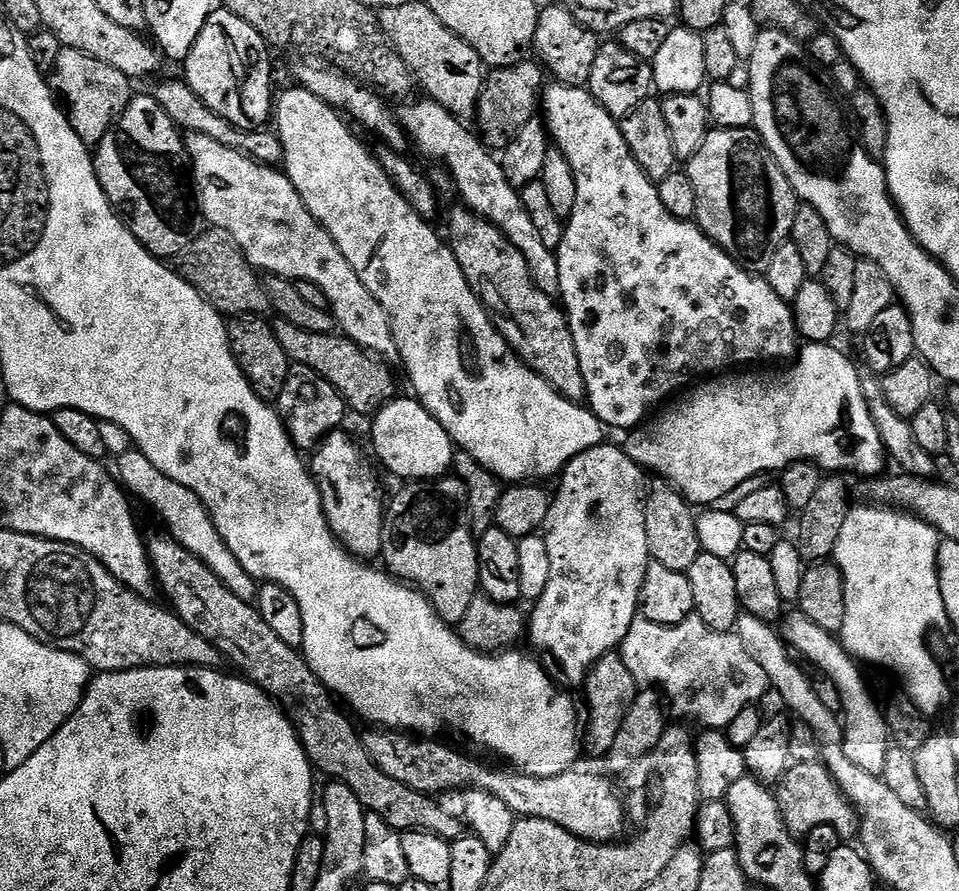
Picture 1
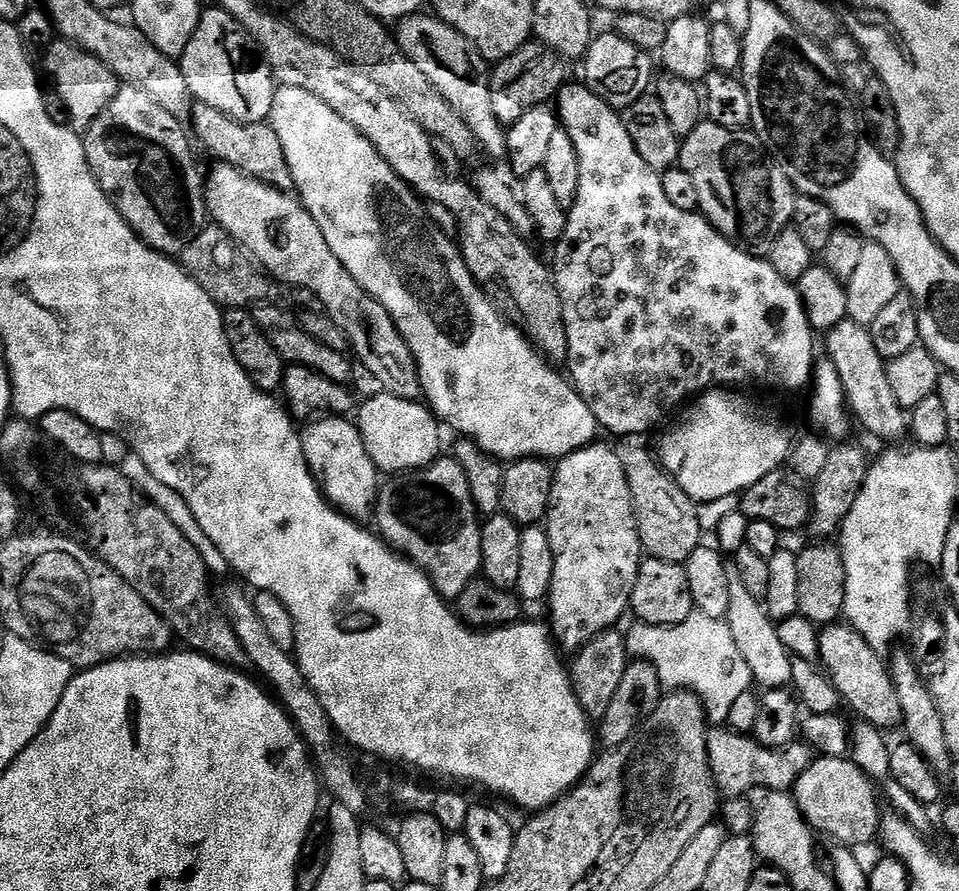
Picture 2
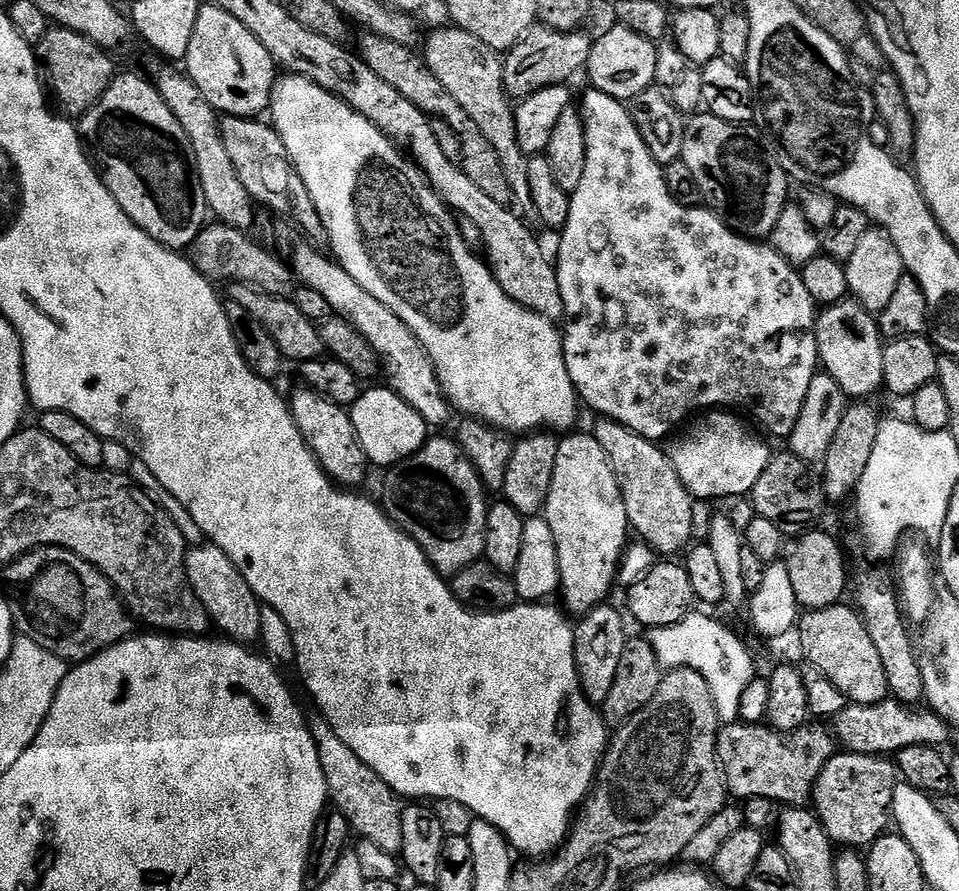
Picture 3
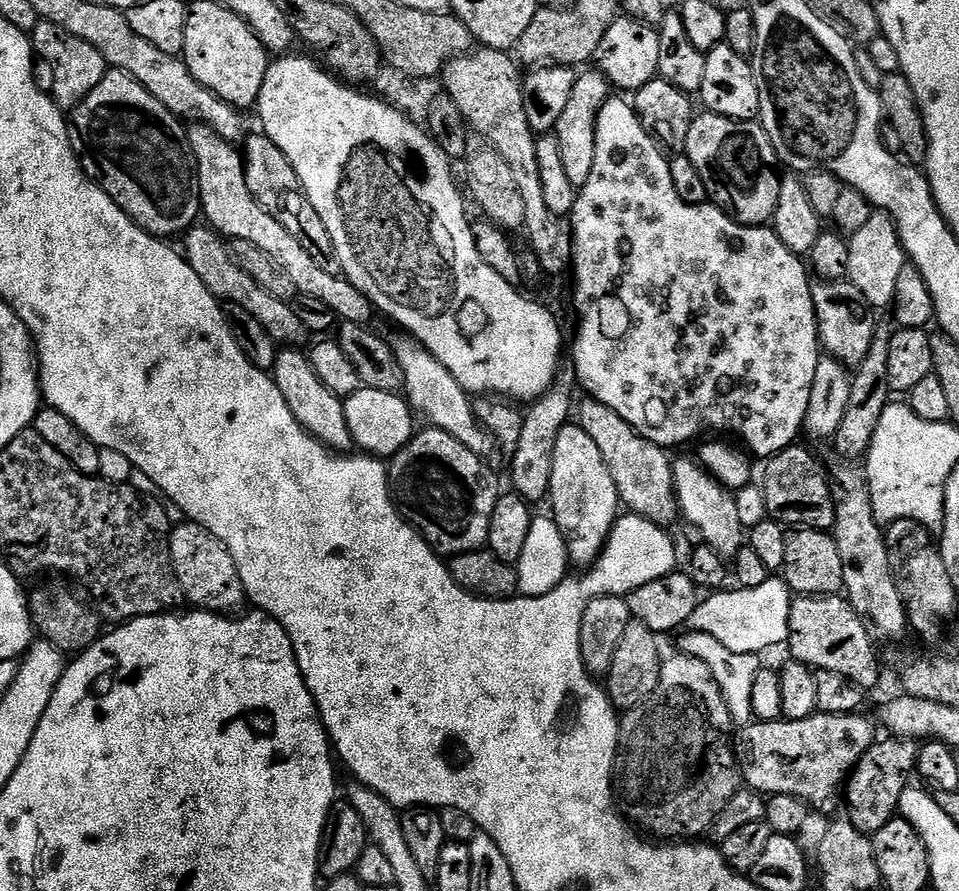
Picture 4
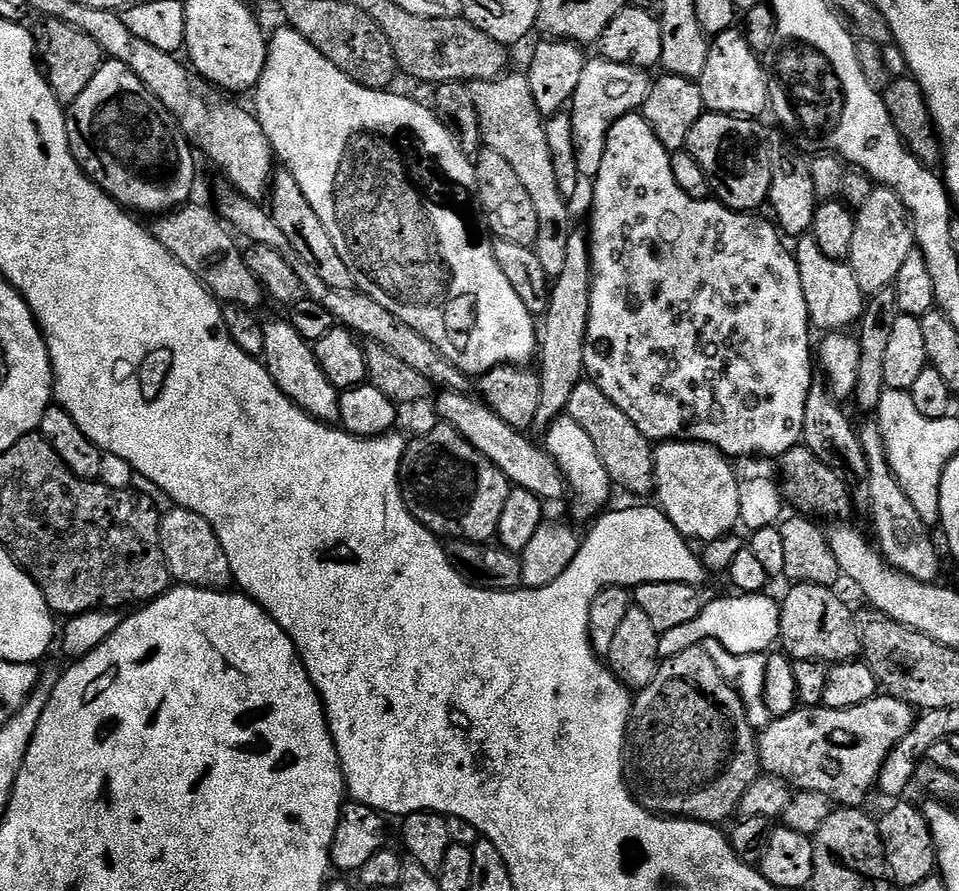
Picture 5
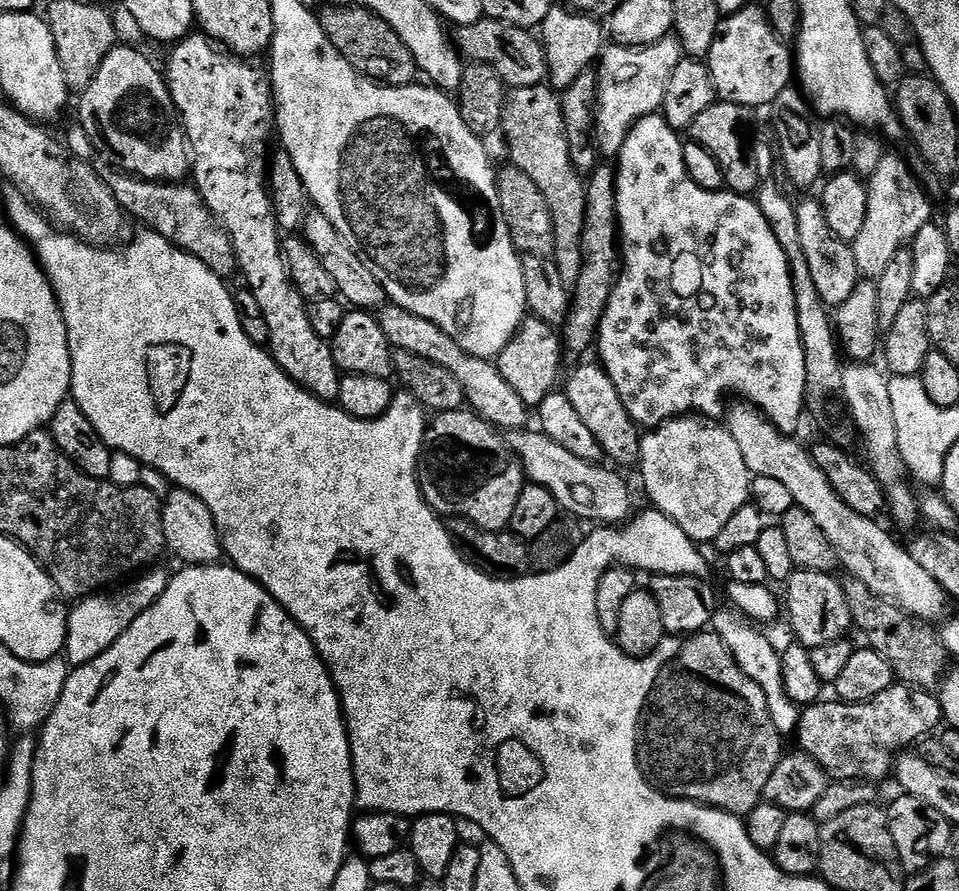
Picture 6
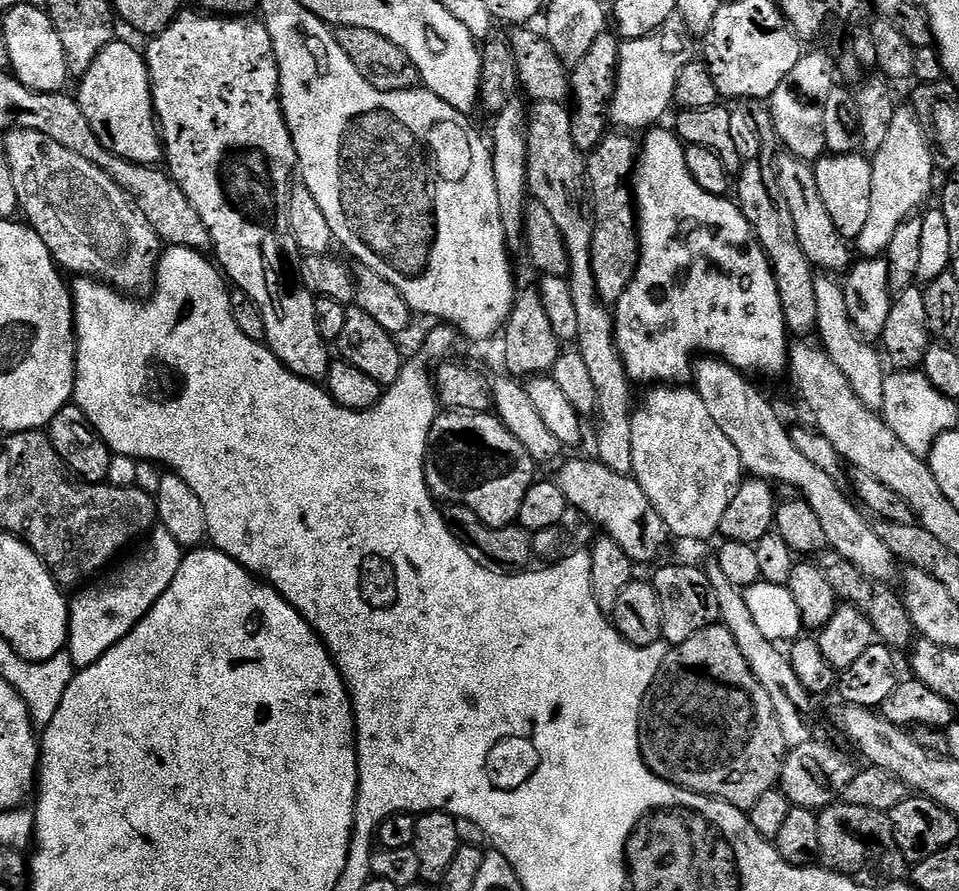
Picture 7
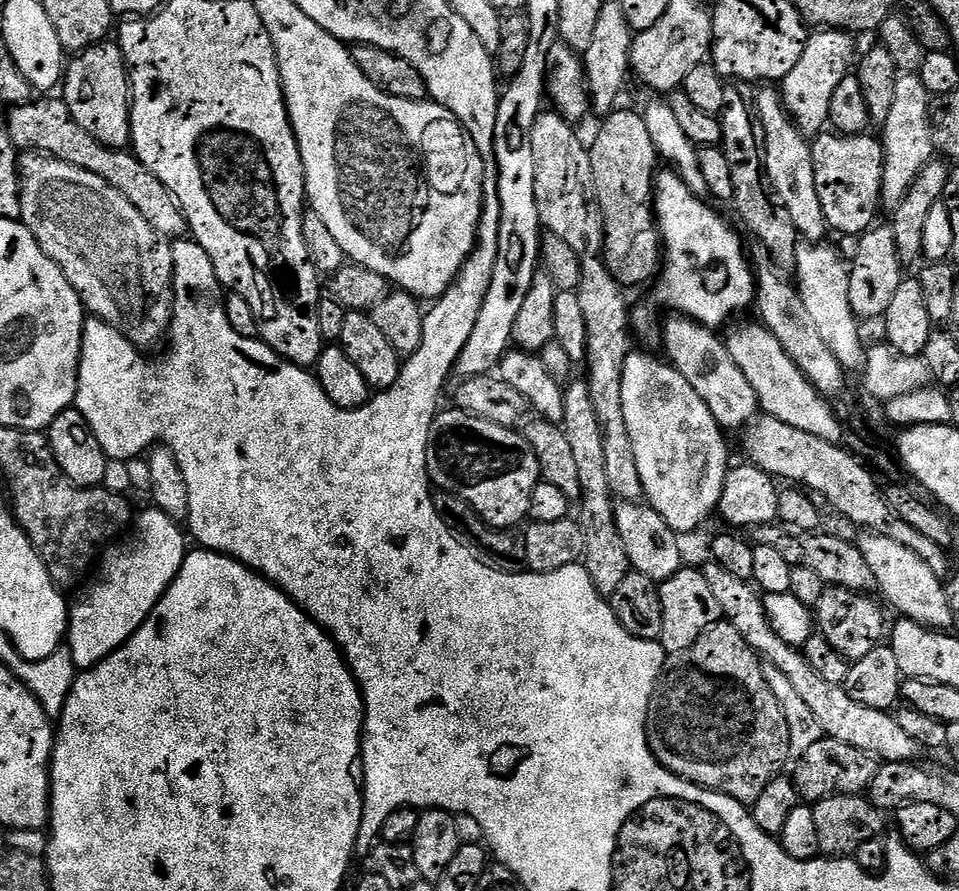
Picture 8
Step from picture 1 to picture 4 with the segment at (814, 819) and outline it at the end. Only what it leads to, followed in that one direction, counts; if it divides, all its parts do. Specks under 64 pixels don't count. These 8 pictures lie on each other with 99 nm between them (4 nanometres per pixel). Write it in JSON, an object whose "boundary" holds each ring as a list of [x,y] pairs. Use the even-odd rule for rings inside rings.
{"boundary":[[[899,738],[877,739],[870,750],[852,769],[852,775],[846,781],[842,792],[842,800],[848,803],[846,819],[858,831],[875,834],[886,826],[897,815],[902,794],[910,786],[908,779],[913,779],[916,770],[917,741]]]}

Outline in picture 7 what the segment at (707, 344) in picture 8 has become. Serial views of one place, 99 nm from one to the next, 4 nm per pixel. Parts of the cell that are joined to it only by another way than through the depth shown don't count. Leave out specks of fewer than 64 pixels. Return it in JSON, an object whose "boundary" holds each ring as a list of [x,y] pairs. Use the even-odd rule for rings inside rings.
{"boundary":[[[700,358],[694,364],[696,393],[706,405],[710,418],[718,422],[718,430],[722,430],[722,434],[734,442],[745,469],[753,477],[769,482],[781,480],[797,488],[800,491],[797,493],[808,503],[810,510],[818,514],[818,522],[822,522],[822,531],[826,533],[831,551],[837,552],[846,562],[858,566],[858,570],[862,570],[862,574],[871,580],[892,582],[898,561],[890,554],[886,542],[878,538],[875,527],[871,523],[868,525],[869,517],[855,503],[852,505],[848,501],[847,494],[836,485],[837,477],[826,474],[826,470],[818,470],[818,466],[814,466],[814,462],[810,462],[810,458],[806,458],[802,450],[794,446],[791,431],[787,427],[784,429],[771,402],[748,380],[751,379],[745,373],[724,360]]]}

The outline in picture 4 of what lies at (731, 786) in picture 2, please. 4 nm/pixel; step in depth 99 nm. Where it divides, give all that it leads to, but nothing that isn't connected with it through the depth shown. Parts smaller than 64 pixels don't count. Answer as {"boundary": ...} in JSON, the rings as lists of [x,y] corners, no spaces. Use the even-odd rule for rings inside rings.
{"boundary":[[[817,711],[816,715],[810,718],[802,718],[801,720],[786,720],[783,718],[779,720],[762,720],[743,725],[743,727],[735,733],[734,751],[736,753],[736,766],[740,769],[741,781],[743,781],[747,787],[751,788],[752,791],[761,793],[765,797],[777,796],[778,794],[790,794],[794,798],[801,800],[803,804],[807,804],[813,813],[821,812],[822,815],[829,815],[828,817],[831,817],[833,815],[831,812],[836,808],[836,800],[838,804],[838,797],[841,795],[842,785],[847,781],[848,777],[852,775],[852,769],[855,768],[860,759],[868,753],[870,746],[877,739],[877,736],[878,733],[872,729],[871,722],[864,717],[864,714],[839,716],[838,714],[826,714],[825,712]]]}

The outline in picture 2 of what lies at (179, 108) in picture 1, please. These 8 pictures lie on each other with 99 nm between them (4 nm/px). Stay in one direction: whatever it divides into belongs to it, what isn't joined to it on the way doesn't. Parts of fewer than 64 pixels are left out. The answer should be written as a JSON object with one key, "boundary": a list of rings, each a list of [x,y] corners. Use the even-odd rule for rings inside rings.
{"boundary":[[[196,102],[192,105],[190,124],[194,132],[196,127],[201,142],[216,155],[217,161],[230,164],[247,176],[274,188],[288,190],[293,187],[290,166],[286,162],[286,150],[282,150],[282,142],[278,142],[278,134],[271,123],[243,124],[240,120],[222,114],[222,110],[214,110],[214,106]]]}

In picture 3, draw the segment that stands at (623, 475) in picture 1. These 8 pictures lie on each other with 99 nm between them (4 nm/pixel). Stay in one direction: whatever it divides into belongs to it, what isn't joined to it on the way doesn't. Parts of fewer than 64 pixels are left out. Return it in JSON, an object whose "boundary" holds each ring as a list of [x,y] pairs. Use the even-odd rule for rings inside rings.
{"boundary":[[[565,435],[560,440],[560,463],[554,466],[554,482],[550,482],[550,494],[542,516],[548,521],[550,530],[554,533],[554,546],[558,546],[558,592],[561,597],[564,595],[563,607],[573,617],[579,618],[609,599],[612,583],[615,585],[618,580],[620,562],[624,559],[624,553],[630,544],[630,529],[626,518],[626,506],[622,502],[622,490],[610,466],[610,458],[606,458],[606,450],[598,446],[595,435],[572,435]]]}

